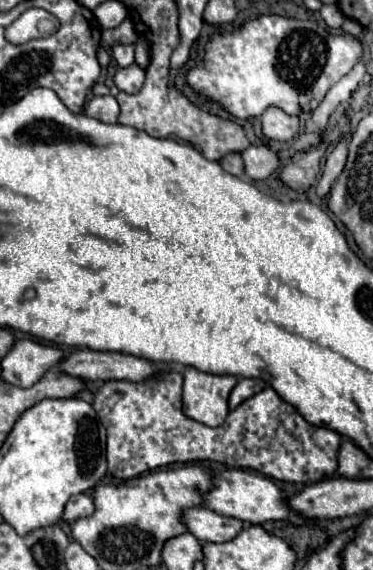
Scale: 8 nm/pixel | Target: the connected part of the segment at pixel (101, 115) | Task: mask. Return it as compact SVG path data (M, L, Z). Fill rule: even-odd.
M113 95L93 97L85 107L85 115L103 123L117 123L117 117L119 117L117 99Z

